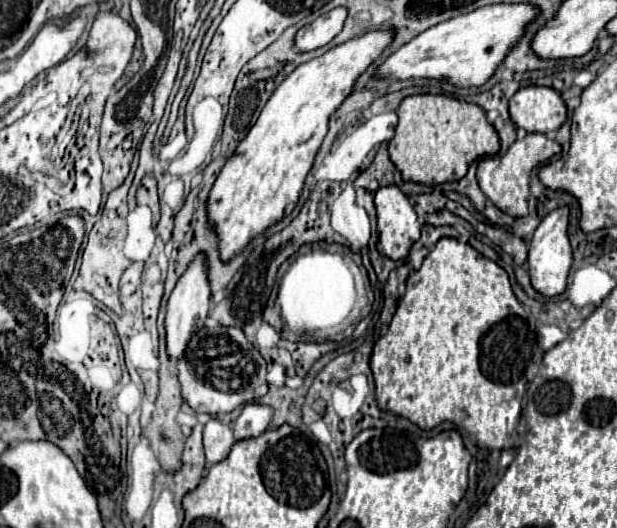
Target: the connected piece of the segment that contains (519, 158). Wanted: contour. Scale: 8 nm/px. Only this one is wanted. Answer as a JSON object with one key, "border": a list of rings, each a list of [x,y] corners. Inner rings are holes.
{"border":[[[530,133],[524,139],[514,141],[514,145],[496,161],[492,163],[492,157],[486,157],[478,163],[478,185],[484,191],[484,195],[504,213],[512,217],[524,217],[528,213],[528,183],[530,183],[530,171],[538,165],[548,161],[552,155],[560,153],[560,145],[552,139],[548,139],[542,133]]]}

